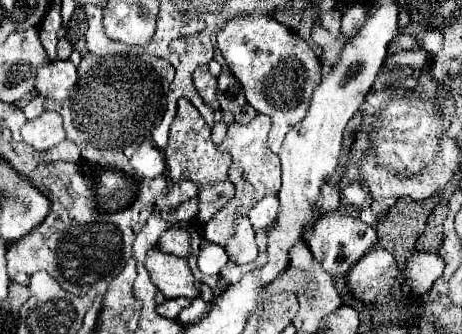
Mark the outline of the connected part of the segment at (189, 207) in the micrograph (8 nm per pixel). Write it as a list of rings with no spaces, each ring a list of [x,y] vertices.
[[[193,197],[193,199],[189,199],[189,201],[185,201],[185,203],[181,203],[179,207],[174,210],[171,210],[167,214],[161,214],[162,218],[170,223],[178,223],[181,221],[191,221],[195,215],[197,215],[197,205],[199,205],[199,201],[197,201],[197,197]]]

